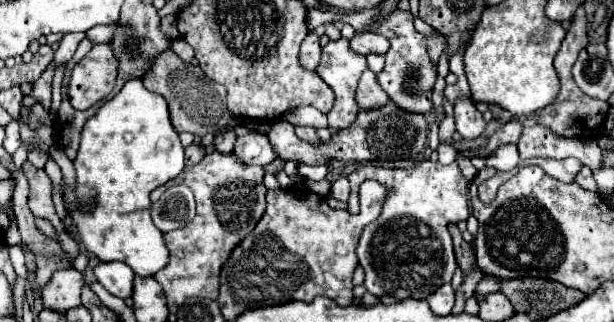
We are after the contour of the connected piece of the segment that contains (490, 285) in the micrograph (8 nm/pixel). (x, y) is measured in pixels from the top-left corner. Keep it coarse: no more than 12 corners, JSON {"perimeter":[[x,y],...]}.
{"perimeter":[[491,277],[481,279],[475,297],[499,291],[499,281]]}

